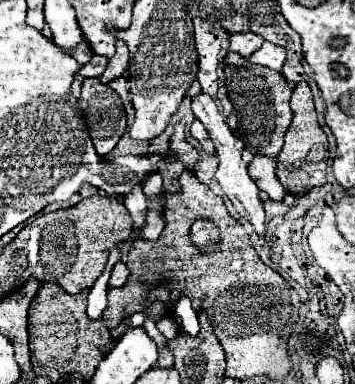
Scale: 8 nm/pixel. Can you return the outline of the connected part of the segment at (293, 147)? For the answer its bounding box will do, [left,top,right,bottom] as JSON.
[277,81,329,195]

